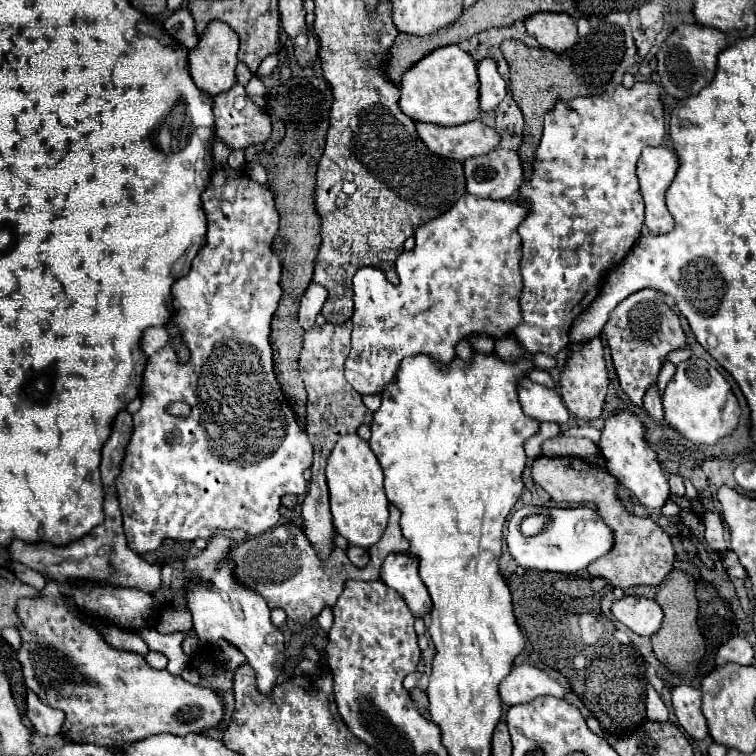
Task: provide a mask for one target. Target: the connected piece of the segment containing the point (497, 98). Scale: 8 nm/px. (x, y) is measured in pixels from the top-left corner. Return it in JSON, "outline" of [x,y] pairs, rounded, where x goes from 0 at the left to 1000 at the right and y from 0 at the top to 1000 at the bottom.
{"outline":[[[643,77],[643,79],[632,82],[632,106],[635,106],[635,130],[632,130],[635,146],[640,151],[653,148],[669,127],[669,108],[659,98],[653,79]]]}

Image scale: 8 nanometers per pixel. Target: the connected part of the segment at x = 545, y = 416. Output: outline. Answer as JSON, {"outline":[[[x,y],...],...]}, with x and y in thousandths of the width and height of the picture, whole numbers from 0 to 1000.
{"outline":[[[696,500],[685,516],[685,524],[693,545],[698,550],[706,550],[712,558],[743,561],[751,556],[751,540],[735,516],[728,516]]]}

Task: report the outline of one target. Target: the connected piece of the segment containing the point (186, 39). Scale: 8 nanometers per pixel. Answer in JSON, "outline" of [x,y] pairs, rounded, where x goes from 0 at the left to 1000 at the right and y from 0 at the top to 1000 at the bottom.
{"outline":[[[238,11],[238,13],[228,16],[214,29],[214,37],[225,50],[230,50],[246,66],[254,66],[262,58],[262,45],[257,37],[257,24],[254,24],[251,11]]]}

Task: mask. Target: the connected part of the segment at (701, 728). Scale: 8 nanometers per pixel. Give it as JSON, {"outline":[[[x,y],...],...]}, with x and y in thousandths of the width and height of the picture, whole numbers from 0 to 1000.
{"outline":[[[915,907],[889,910],[889,937],[897,950],[897,958],[915,979],[931,979],[937,974],[934,950],[929,944],[929,918]]]}

